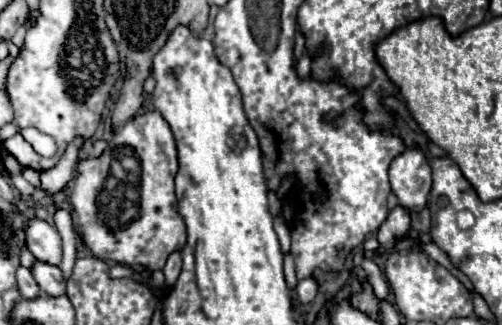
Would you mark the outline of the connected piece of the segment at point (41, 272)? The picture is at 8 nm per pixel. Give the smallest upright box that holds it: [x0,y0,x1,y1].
[32,262,66,296]

